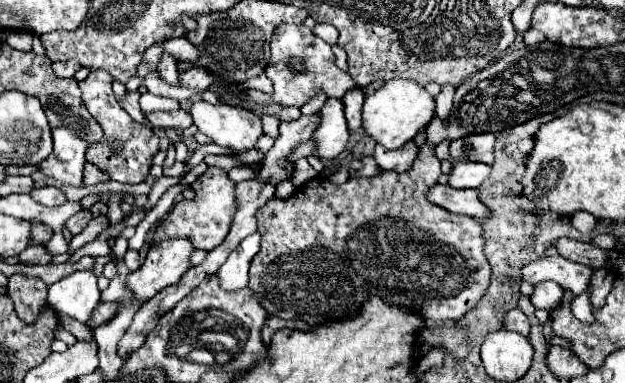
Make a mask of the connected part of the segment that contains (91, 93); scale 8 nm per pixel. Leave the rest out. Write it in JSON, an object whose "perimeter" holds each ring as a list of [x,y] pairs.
{"perimeter":[[[95,70],[85,80],[79,82],[79,88],[83,92],[81,94],[83,104],[87,106],[87,110],[103,130],[103,138],[87,148],[85,158],[87,162],[103,170],[109,176],[109,180],[115,180],[121,184],[139,184],[147,178],[149,168],[153,164],[153,156],[159,152],[159,138],[151,128],[143,124],[139,126],[137,122],[133,122],[133,118],[119,106],[111,90],[111,82],[113,82],[111,74],[103,70]]]}

